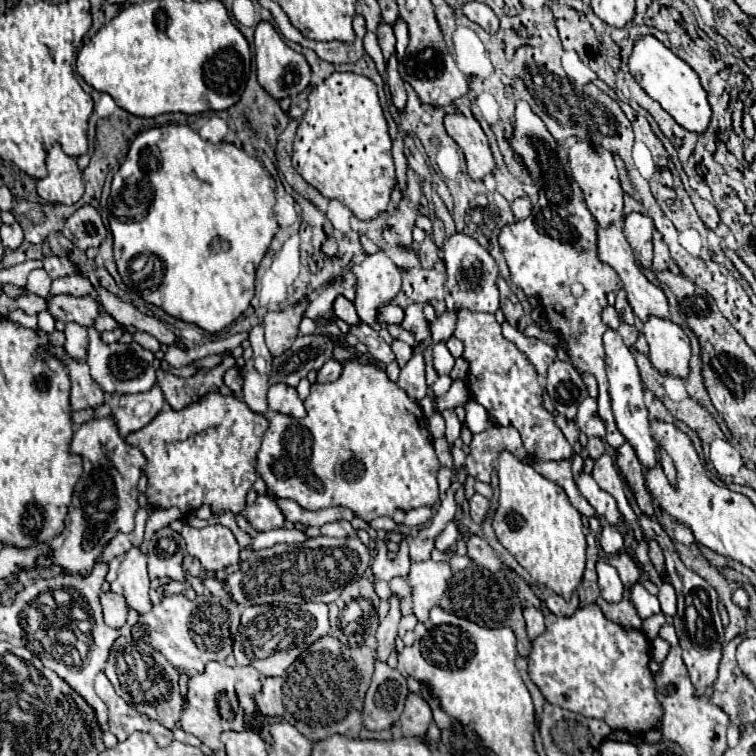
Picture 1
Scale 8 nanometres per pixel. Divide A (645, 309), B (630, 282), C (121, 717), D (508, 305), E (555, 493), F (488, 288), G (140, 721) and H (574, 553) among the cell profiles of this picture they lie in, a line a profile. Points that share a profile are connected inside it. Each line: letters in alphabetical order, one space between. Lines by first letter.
A B
C G
D
E H
F

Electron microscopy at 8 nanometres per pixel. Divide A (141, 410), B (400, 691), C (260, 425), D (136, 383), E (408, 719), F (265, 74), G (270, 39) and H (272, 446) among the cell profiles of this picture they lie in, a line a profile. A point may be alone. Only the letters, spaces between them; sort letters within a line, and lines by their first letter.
A
B
C
D
E
F G
H

